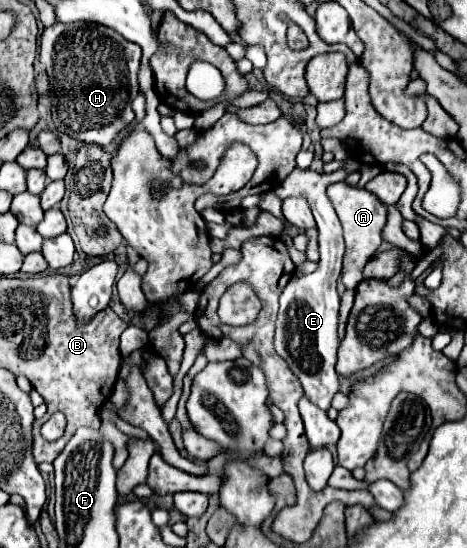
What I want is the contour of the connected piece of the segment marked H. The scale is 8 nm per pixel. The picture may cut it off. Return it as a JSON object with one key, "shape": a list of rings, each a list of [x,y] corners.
{"shape":[[[55,22],[53,26],[45,28],[41,34],[41,48],[39,48],[39,60],[45,66],[45,72],[49,76],[51,84],[51,116],[55,122],[55,128],[75,140],[87,142],[87,144],[99,144],[107,146],[111,144],[117,134],[127,128],[135,114],[131,110],[131,102],[139,92],[137,72],[139,72],[139,60],[141,60],[141,48],[135,42],[125,40],[115,30],[91,24],[91,22],[73,22],[73,24],[61,24]]]}

